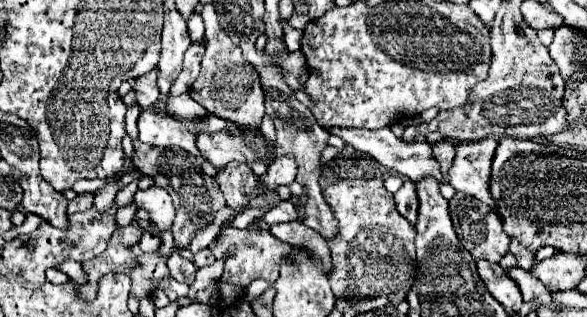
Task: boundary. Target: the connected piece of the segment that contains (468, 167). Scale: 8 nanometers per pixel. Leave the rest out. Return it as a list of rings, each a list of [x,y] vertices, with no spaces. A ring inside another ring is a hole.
[[[494,138],[482,140],[482,144],[458,144],[456,158],[450,168],[450,184],[490,208],[494,208],[494,198],[490,196],[490,164],[494,158],[498,142]]]

